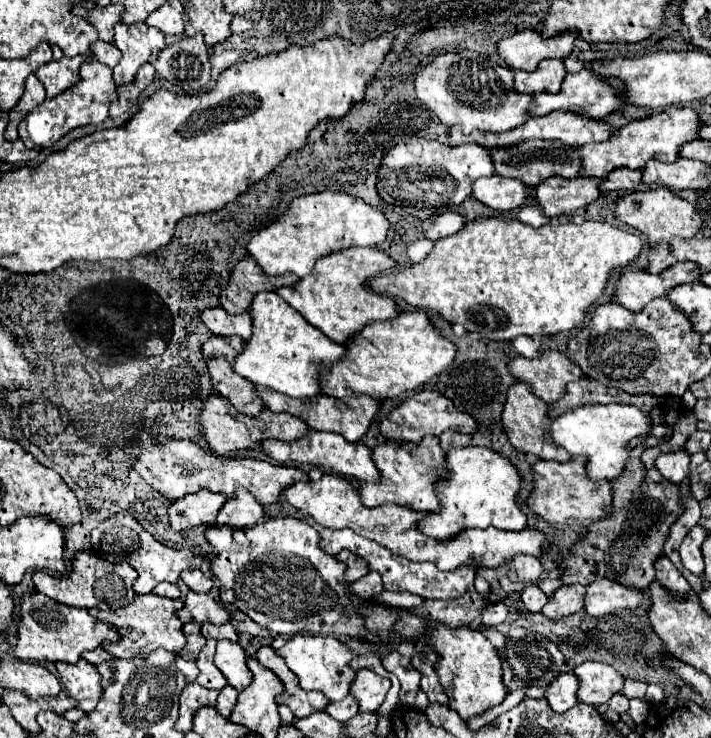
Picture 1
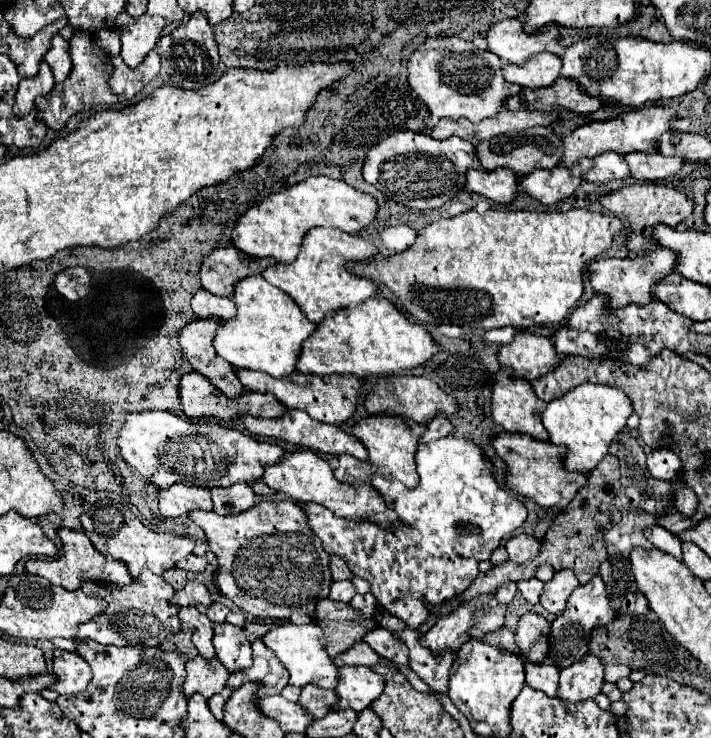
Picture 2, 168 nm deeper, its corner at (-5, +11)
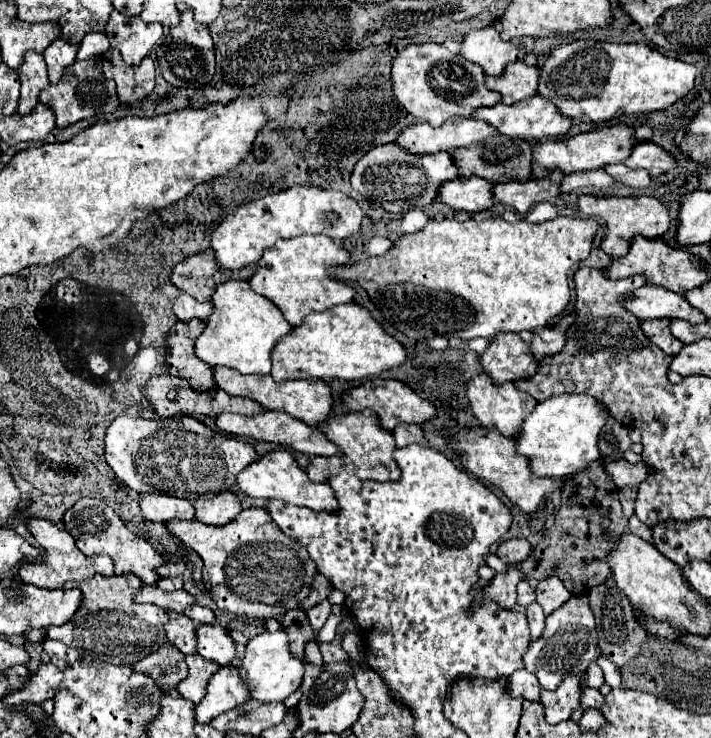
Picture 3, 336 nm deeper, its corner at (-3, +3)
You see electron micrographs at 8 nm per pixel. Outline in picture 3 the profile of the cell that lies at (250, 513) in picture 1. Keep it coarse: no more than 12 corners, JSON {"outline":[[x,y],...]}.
{"outline":[[237,494],[195,500],[197,520],[227,524],[243,510]]}

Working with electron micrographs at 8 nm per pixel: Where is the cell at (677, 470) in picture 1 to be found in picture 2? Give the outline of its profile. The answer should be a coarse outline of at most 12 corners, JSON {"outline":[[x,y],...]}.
{"outline":[[669,448],[647,456],[647,470],[657,480],[671,480],[681,460]]}

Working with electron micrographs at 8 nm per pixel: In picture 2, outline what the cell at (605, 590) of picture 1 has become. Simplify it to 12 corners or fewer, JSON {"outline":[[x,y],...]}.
{"outline":[[601,576],[577,586],[551,622],[543,664],[589,654],[595,628],[615,618]]}

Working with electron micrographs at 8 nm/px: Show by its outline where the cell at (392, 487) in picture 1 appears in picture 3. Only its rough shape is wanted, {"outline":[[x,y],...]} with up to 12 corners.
{"outline":[[373,410],[329,418],[319,430],[343,470],[399,480],[395,440]]}

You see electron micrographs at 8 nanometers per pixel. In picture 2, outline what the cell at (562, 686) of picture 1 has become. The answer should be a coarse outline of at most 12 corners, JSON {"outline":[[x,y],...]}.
{"outline":[[525,662],[531,688],[555,696],[557,666]]}

